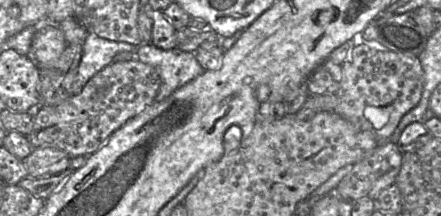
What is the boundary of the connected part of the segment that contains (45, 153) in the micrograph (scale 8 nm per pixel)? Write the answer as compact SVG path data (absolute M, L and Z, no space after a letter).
M54 147L34 148L23 162L28 177L46 177L59 174L69 167L71 157Z

